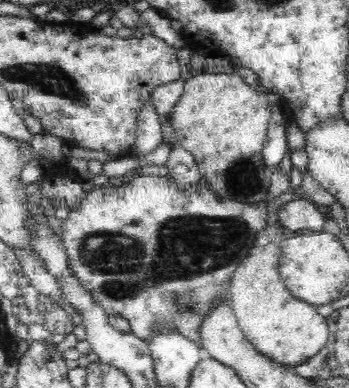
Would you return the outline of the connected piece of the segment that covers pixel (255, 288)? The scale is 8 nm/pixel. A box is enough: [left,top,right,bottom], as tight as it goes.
[228,222,330,369]

